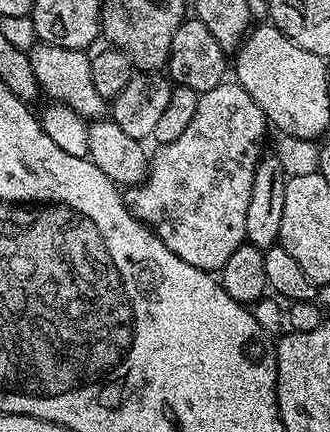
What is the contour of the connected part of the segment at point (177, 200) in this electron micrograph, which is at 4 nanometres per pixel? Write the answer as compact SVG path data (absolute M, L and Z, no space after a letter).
M224 81L220 85L216 85L216 89L208 89L201 92L198 96L196 114L192 117L188 129L184 129L184 133L180 133L180 137L176 137L176 141L161 144L157 148L158 152L153 152L148 178L145 182L141 185L130 185L125 188L124 198L127 209L141 223L145 223L150 230L155 231L160 237L160 241L164 241L164 245L168 245L170 252L176 257L180 257L180 261L188 261L188 265L196 265L196 269L201 271L221 272L224 261L228 261L228 257L232 257L232 253L236 253L236 249L246 238L245 213L248 212L249 198L252 197L254 173L258 167L259 160L264 155L262 142L266 139L266 131L268 132L266 115L260 109L260 105L256 105L256 101L252 101L252 97L248 97L248 93L238 82Z

